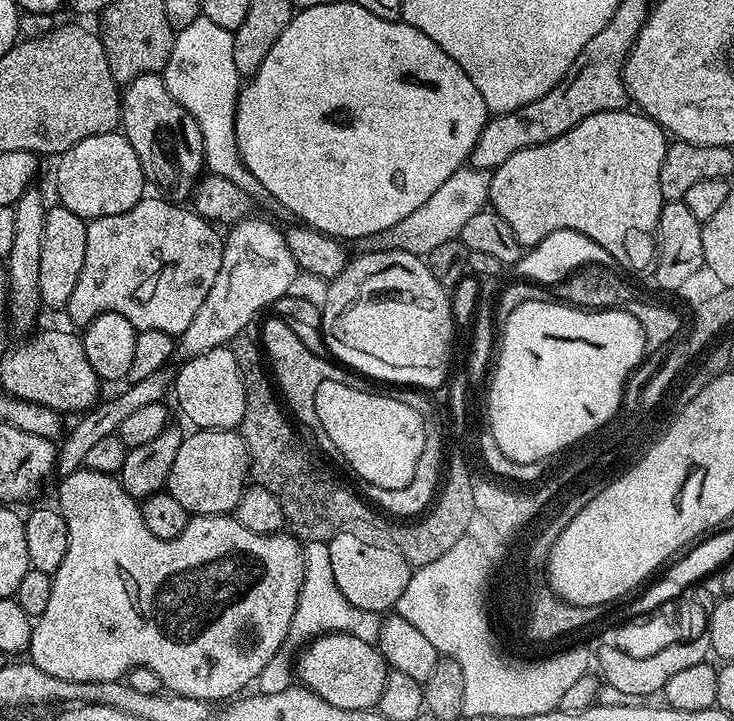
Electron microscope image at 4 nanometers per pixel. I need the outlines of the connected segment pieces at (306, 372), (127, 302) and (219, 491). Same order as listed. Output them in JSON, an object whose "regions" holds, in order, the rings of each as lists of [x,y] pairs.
{"regions":[[[[275,314],[269,316],[269,320],[258,331],[258,340],[270,369],[271,379],[284,404],[289,400],[313,400],[312,392],[318,394],[318,386],[322,386],[322,382],[353,383],[353,373],[347,367],[333,362],[327,355],[314,354],[314,350],[310,350],[310,346],[306,346],[306,342],[302,342],[302,338],[294,334],[294,330],[290,330],[288,321],[281,320]]],[[[151,196],[138,201],[126,214],[87,221],[86,258],[66,309],[77,326],[89,324],[98,314],[113,312],[122,314],[137,332],[162,330],[178,338],[194,322],[194,314],[210,294],[210,286],[222,270],[222,236],[191,207]]],[[[227,428],[196,430],[185,435],[178,446],[178,455],[174,457],[174,466],[170,466],[166,490],[192,516],[223,516],[235,513],[238,502],[250,480],[248,451],[239,431]]]]}

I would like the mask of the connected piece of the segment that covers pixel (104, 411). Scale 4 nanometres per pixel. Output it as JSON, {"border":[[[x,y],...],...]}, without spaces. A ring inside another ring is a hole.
{"border":[[[168,368],[158,370],[150,374],[150,378],[142,378],[142,382],[131,382],[127,385],[125,392],[117,394],[113,400],[101,399],[95,406],[89,408],[79,417],[80,420],[63,437],[64,445],[61,443],[58,448],[58,472],[61,477],[77,472],[83,465],[86,453],[98,443],[101,438],[106,438],[119,433],[122,421],[131,413],[137,412],[142,406],[161,403],[165,399],[164,395],[169,395],[174,384],[174,376]],[[104,400],[104,401],[103,401]]]}

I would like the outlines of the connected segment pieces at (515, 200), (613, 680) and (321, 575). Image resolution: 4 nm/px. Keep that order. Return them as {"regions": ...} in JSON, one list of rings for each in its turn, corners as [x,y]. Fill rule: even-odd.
{"regions":[[[[621,110],[619,112],[599,112],[594,114],[590,118],[578,122],[578,126],[566,130],[566,134],[562,134],[550,142],[530,146],[526,150],[518,150],[514,154],[510,154],[510,158],[506,158],[506,162],[502,162],[502,166],[494,169],[492,181],[490,182],[488,204],[491,211],[496,212],[502,218],[506,218],[506,223],[510,225],[510,230],[514,230],[521,249],[532,249],[536,244],[542,242],[547,235],[553,234],[555,231],[572,230],[588,235],[594,242],[598,242],[599,246],[610,252],[615,263],[619,267],[624,267],[628,272],[644,272],[647,268],[649,271],[653,267],[656,259],[656,227],[658,226],[662,206],[666,203],[662,190],[658,186],[658,174],[662,170],[662,158],[666,158],[666,150],[670,140],[664,129],[651,116],[645,116],[636,110],[628,111]]],[[[707,634],[694,638],[690,642],[674,642],[674,646],[665,646],[650,658],[634,658],[631,654],[622,654],[622,650],[614,650],[614,646],[601,643],[594,652],[594,660],[600,663],[599,675],[603,683],[609,684],[616,692],[621,692],[624,698],[652,698],[655,694],[663,693],[666,682],[674,678],[681,670],[690,666],[698,666],[709,659],[712,652],[710,638]]],[[[309,540],[303,545],[303,549],[302,590],[298,594],[294,618],[290,622],[287,643],[304,646],[317,636],[345,632],[354,638],[362,638],[362,642],[376,644],[380,635],[381,617],[375,612],[358,610],[358,606],[350,606],[350,602],[342,598],[342,590],[338,590],[338,582],[334,582],[334,570],[330,570],[330,550],[327,543],[323,540]]]]}

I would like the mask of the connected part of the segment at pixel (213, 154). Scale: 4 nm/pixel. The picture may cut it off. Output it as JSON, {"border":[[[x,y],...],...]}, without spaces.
{"border":[[[203,16],[184,27],[173,39],[170,58],[162,73],[164,85],[170,96],[198,122],[207,171],[234,183],[253,201],[267,201],[268,192],[241,162],[237,146],[236,104],[242,80],[234,65],[233,38],[233,33]]]}

